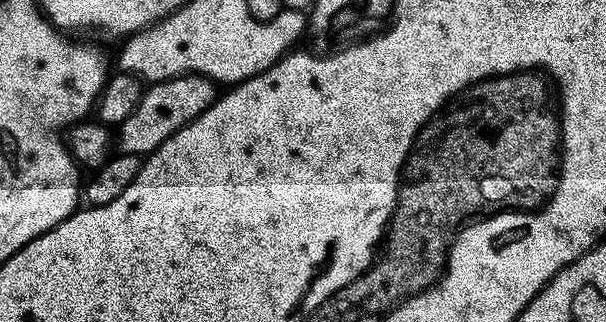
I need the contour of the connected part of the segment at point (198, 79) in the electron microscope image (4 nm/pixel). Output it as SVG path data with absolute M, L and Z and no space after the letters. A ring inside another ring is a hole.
M181 76L148 87L132 116L118 129L118 151L140 158L150 157L166 140L194 122L196 116L202 116L205 109L214 104L218 97L216 83L202 76Z

